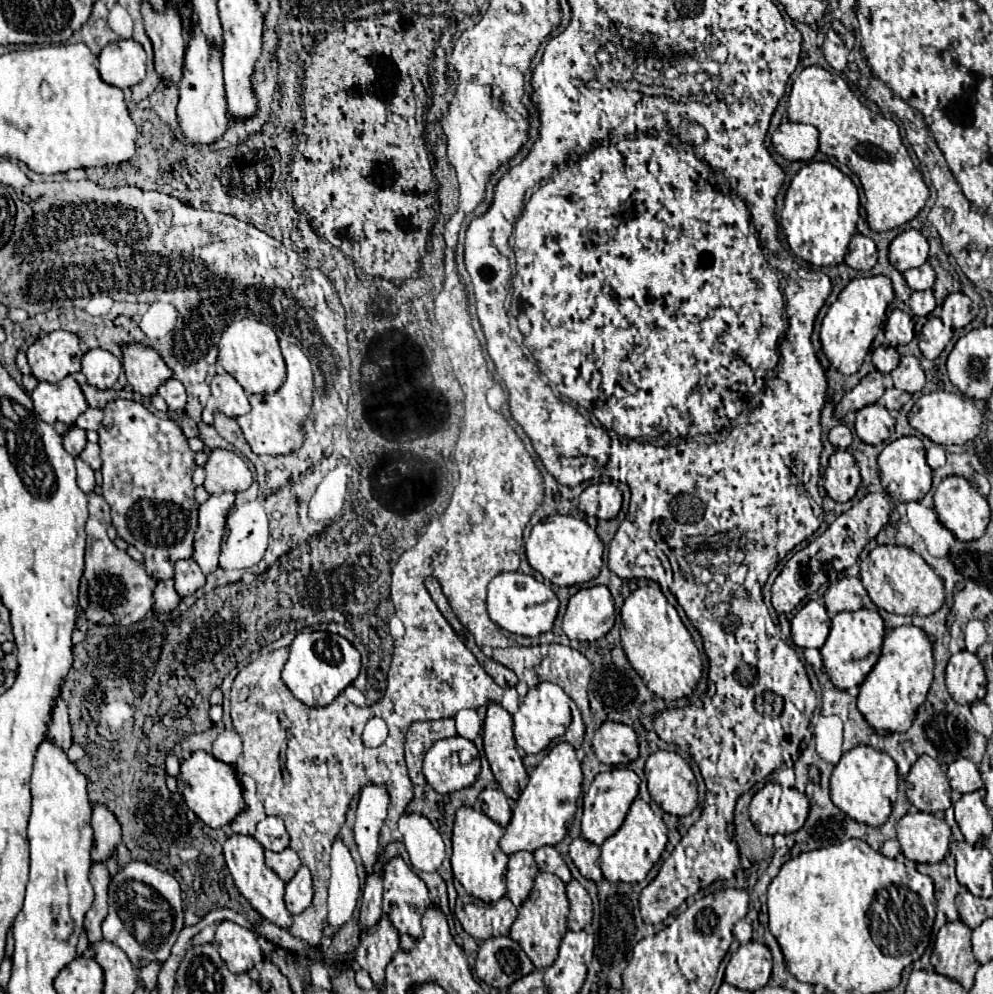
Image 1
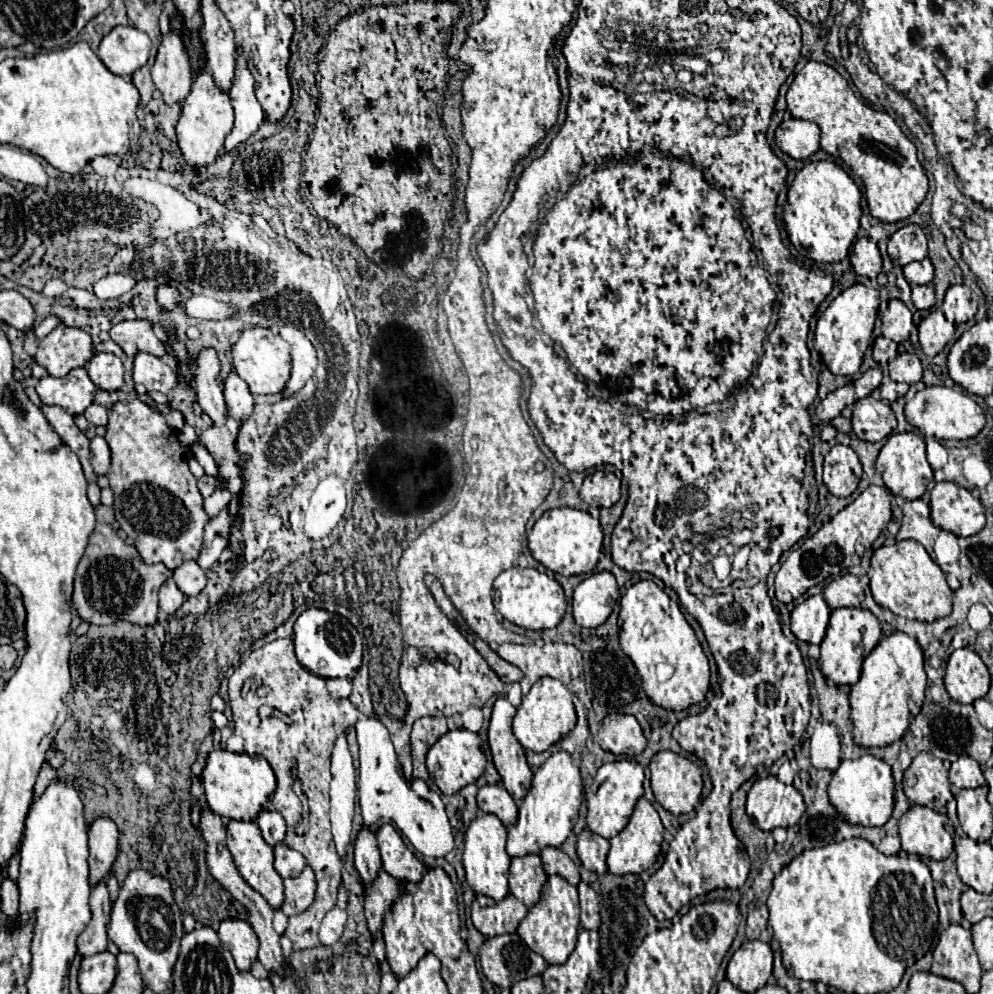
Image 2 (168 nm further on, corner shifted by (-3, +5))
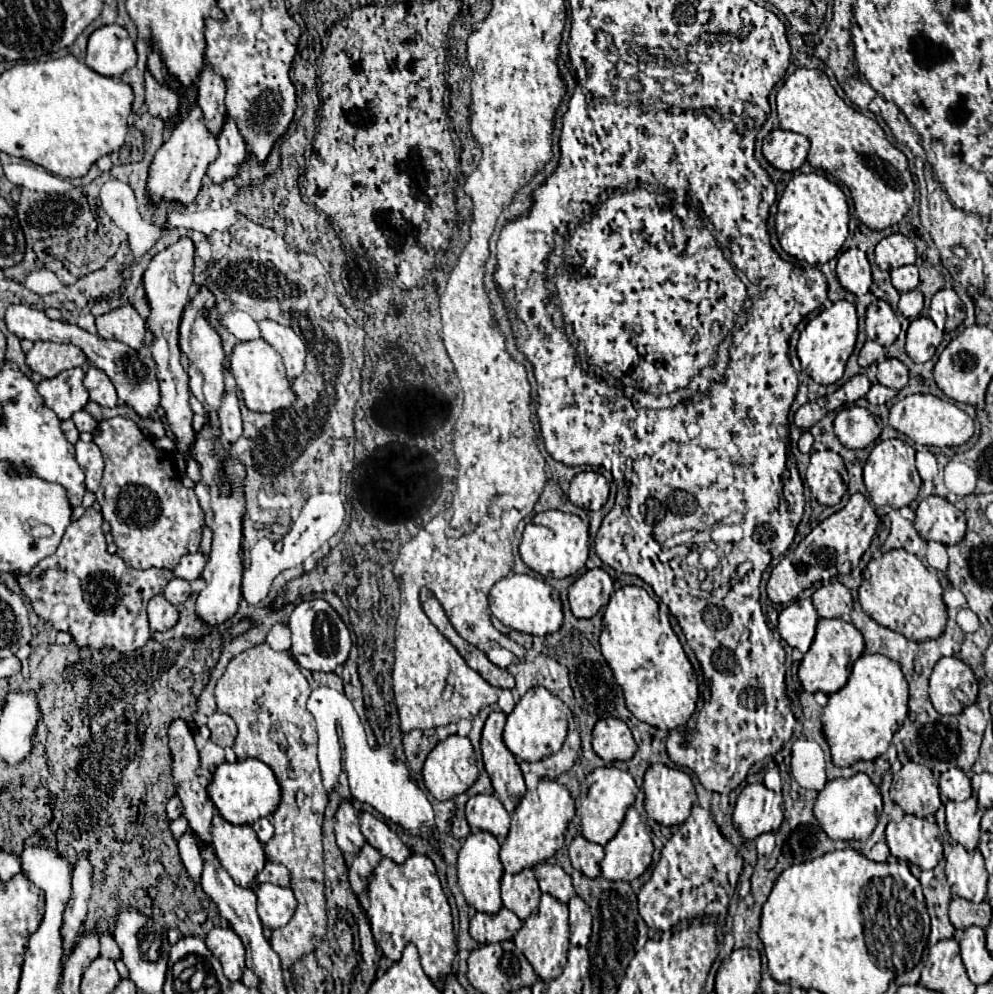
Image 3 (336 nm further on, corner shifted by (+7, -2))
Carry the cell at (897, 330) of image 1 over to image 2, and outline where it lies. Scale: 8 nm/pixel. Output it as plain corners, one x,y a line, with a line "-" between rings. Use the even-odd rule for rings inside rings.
891,300
887,312
883,314
883,336
893,342
903,342
913,330
911,310
901,300

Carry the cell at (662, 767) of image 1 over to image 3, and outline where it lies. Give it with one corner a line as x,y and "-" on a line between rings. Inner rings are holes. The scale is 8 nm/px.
661,763
647,769
643,791
649,817
665,827
683,823
697,801
691,777
685,771

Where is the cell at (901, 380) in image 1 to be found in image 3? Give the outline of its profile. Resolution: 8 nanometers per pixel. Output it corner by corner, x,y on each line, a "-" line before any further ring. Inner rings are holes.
887,357
877,365
877,381
885,387
899,391
907,385
907,377
907,367
899,359

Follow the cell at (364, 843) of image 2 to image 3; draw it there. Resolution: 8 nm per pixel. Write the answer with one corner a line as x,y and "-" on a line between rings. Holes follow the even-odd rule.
347,799
339,803
339,809
335,813
335,835
339,849
345,853
347,859
355,855
365,843
365,837
359,831
357,811
353,809
353,803

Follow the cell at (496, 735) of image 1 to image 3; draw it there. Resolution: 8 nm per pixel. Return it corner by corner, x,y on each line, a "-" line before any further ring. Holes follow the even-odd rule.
491,713
483,727
481,737
481,751
483,763
493,783
493,789
503,803
503,807
513,813
519,805
521,797
525,795
525,781
521,769
513,757
513,753
503,743
503,727
505,727
505,713

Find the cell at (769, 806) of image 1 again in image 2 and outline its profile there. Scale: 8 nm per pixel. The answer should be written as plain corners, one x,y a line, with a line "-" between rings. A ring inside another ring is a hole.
767,776
767,778
759,778
753,788
747,794
747,814
749,818
761,828
761,830
773,830
773,828
789,828
793,824
797,824
797,820
801,820
801,816
805,814
805,802
801,792
795,786
787,786
783,782
779,782
775,776

